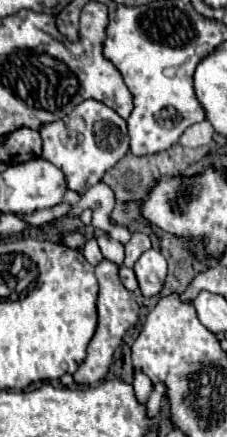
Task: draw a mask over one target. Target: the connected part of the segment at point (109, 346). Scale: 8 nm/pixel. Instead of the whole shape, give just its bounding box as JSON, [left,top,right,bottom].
[72,261,138,385]

